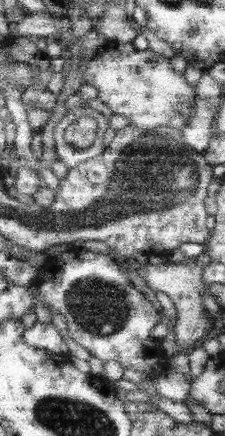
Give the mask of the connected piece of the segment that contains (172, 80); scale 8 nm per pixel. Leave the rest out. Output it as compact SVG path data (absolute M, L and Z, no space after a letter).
M118 42L107 47L86 63L83 70L84 84L94 86L97 98L118 116L124 116L128 125L142 130L168 127L182 130L193 115L194 85L186 83L169 66L169 60L150 51L132 49L129 43Z

